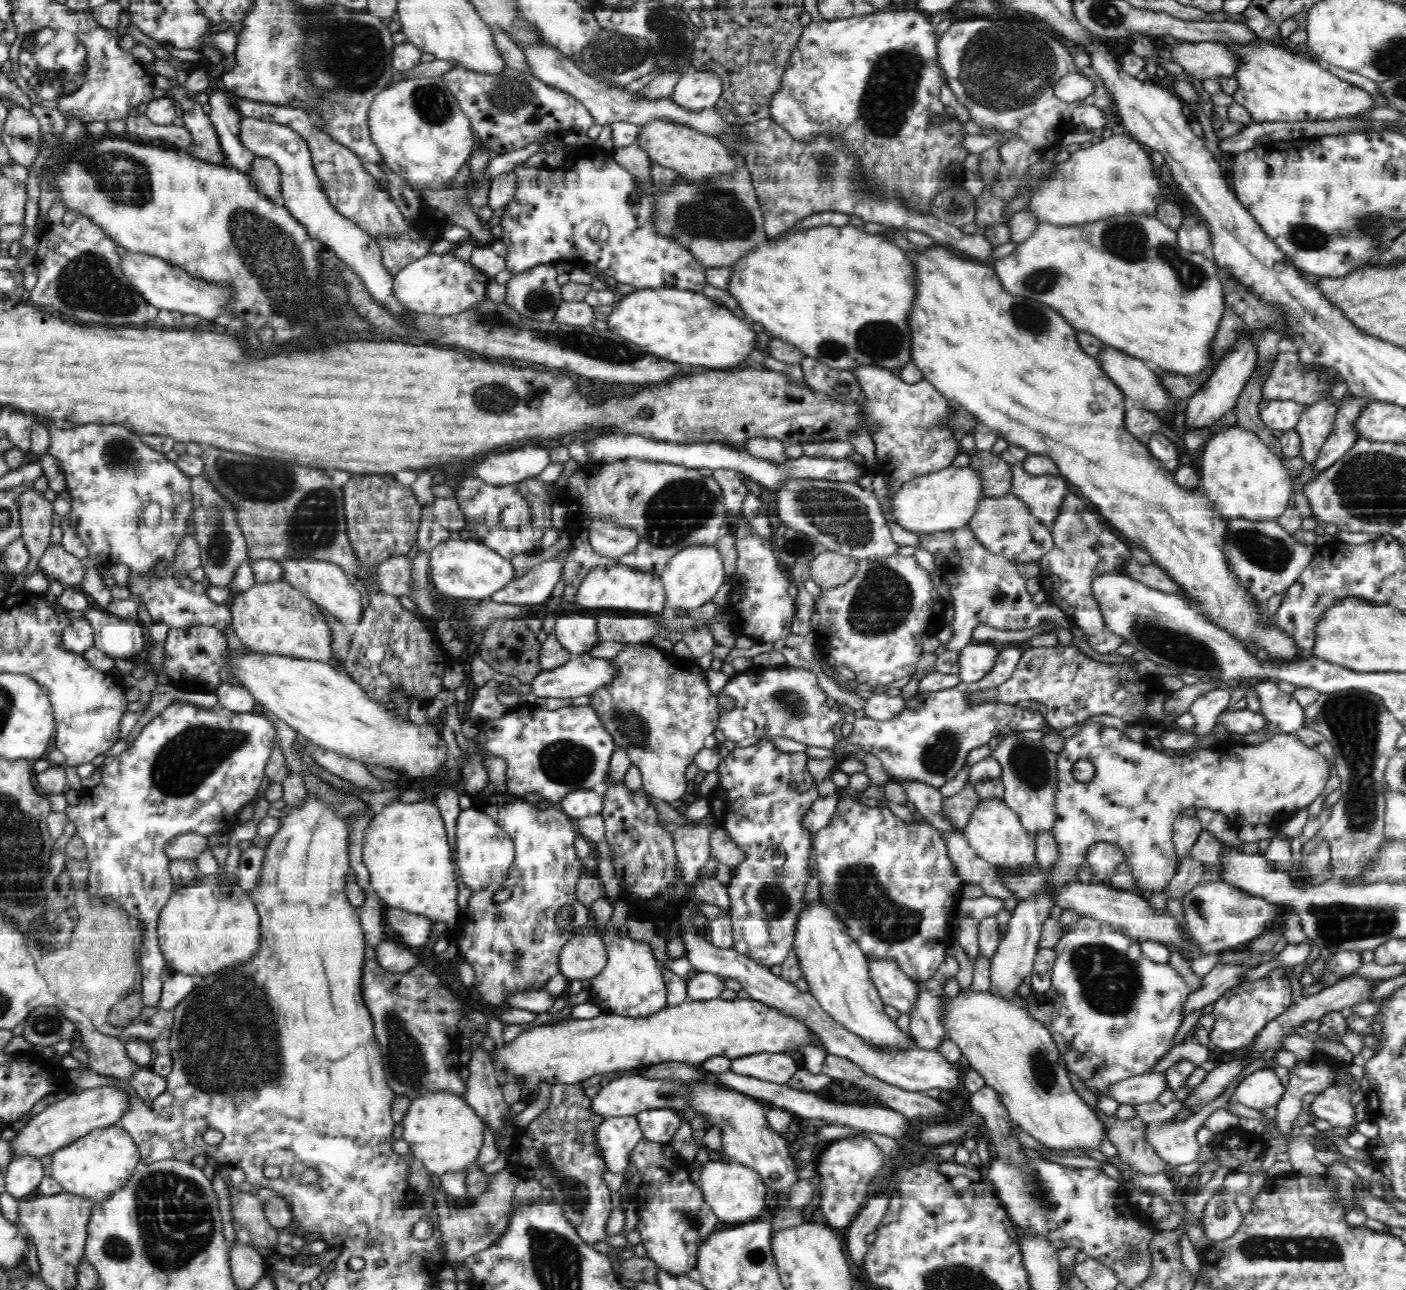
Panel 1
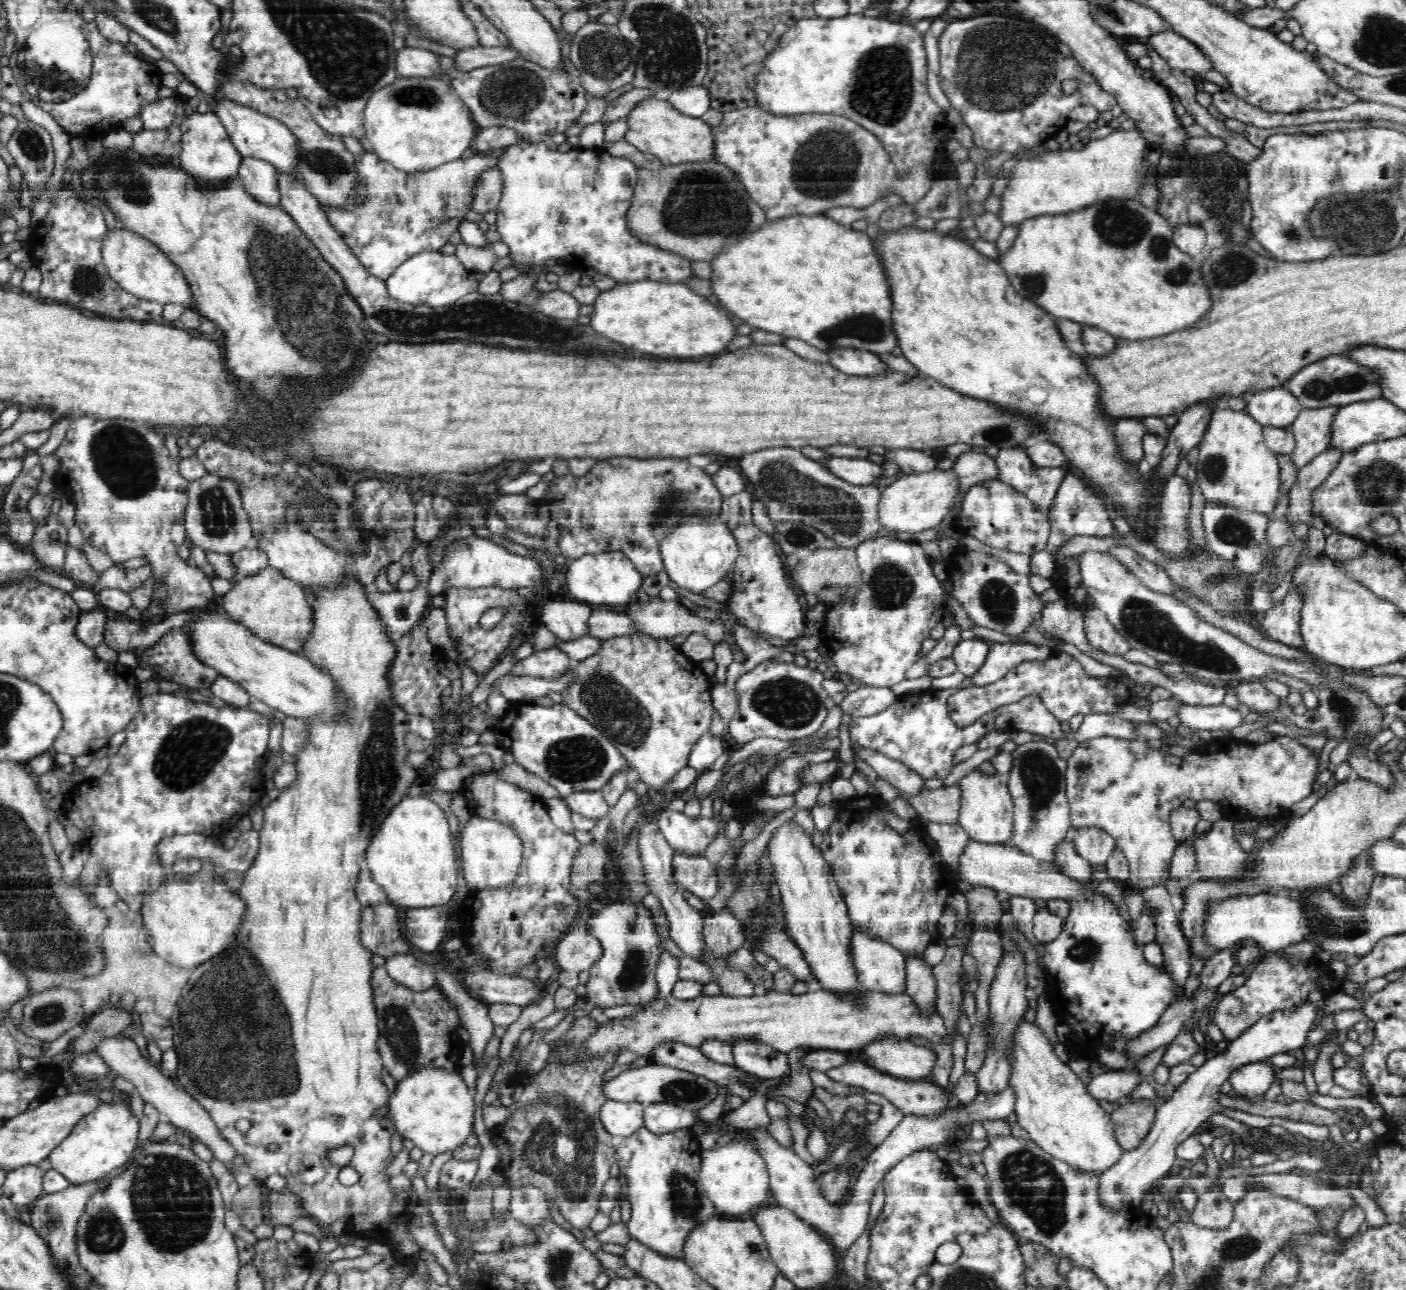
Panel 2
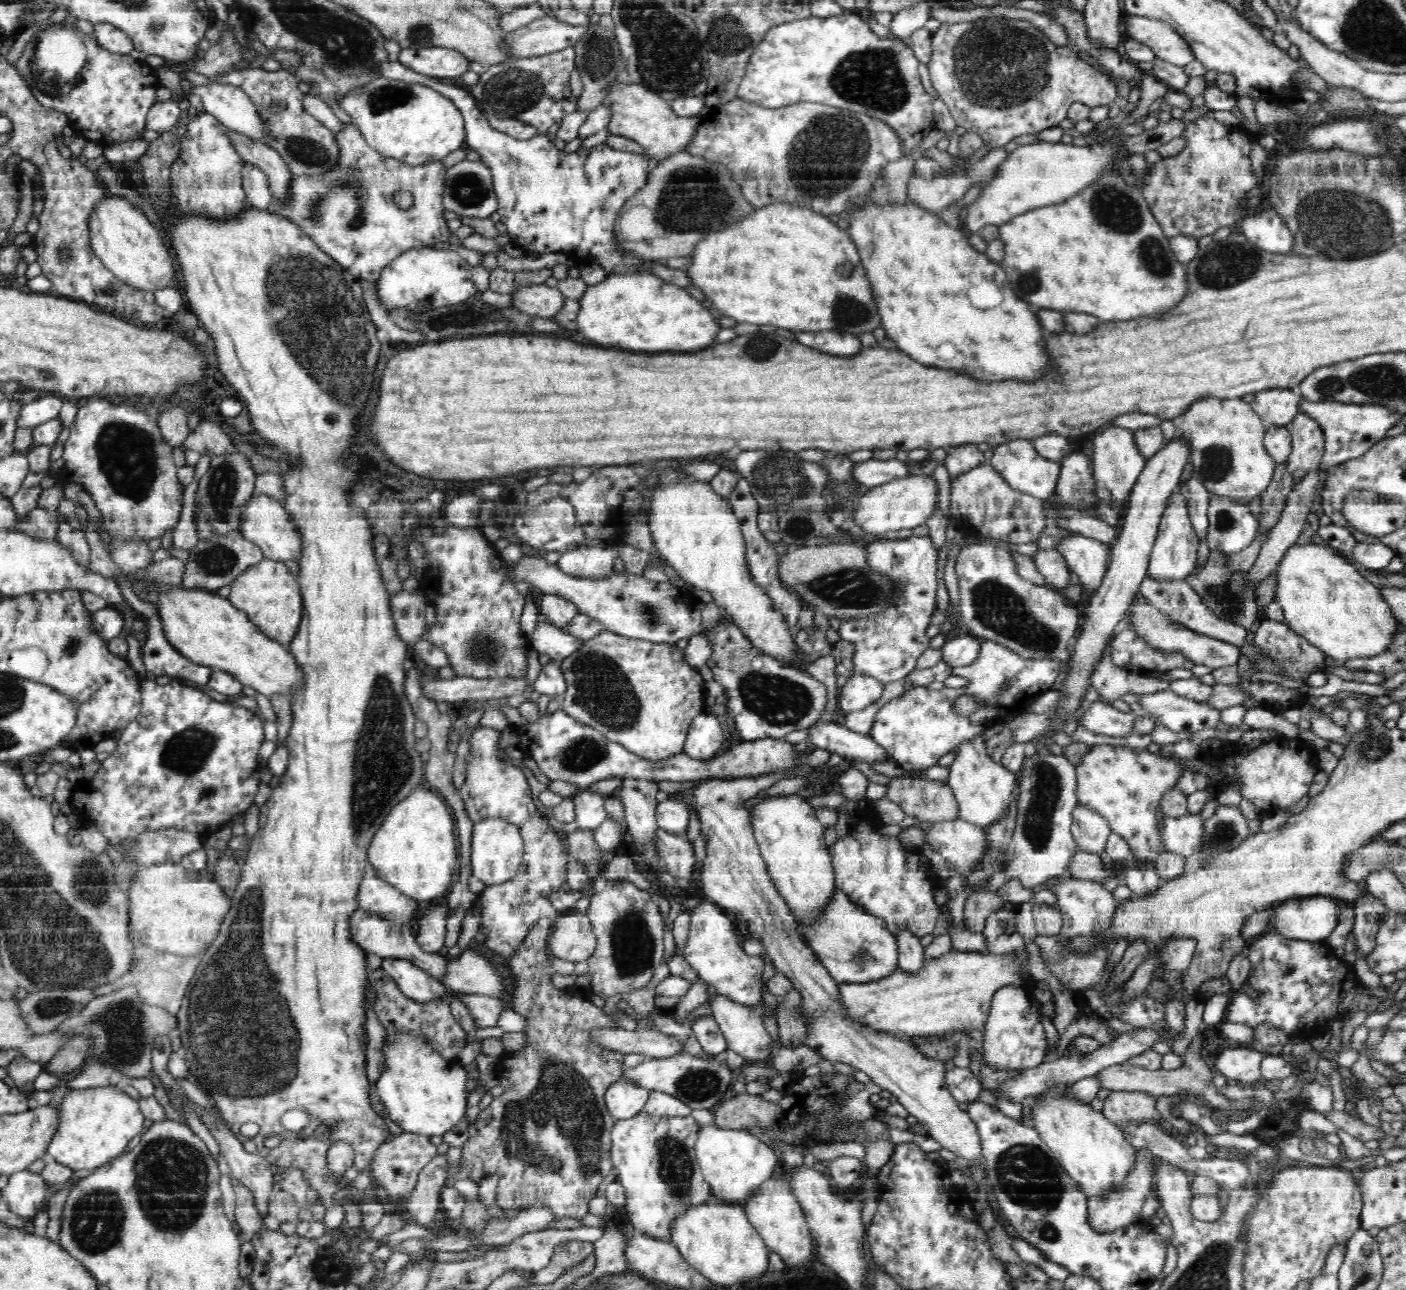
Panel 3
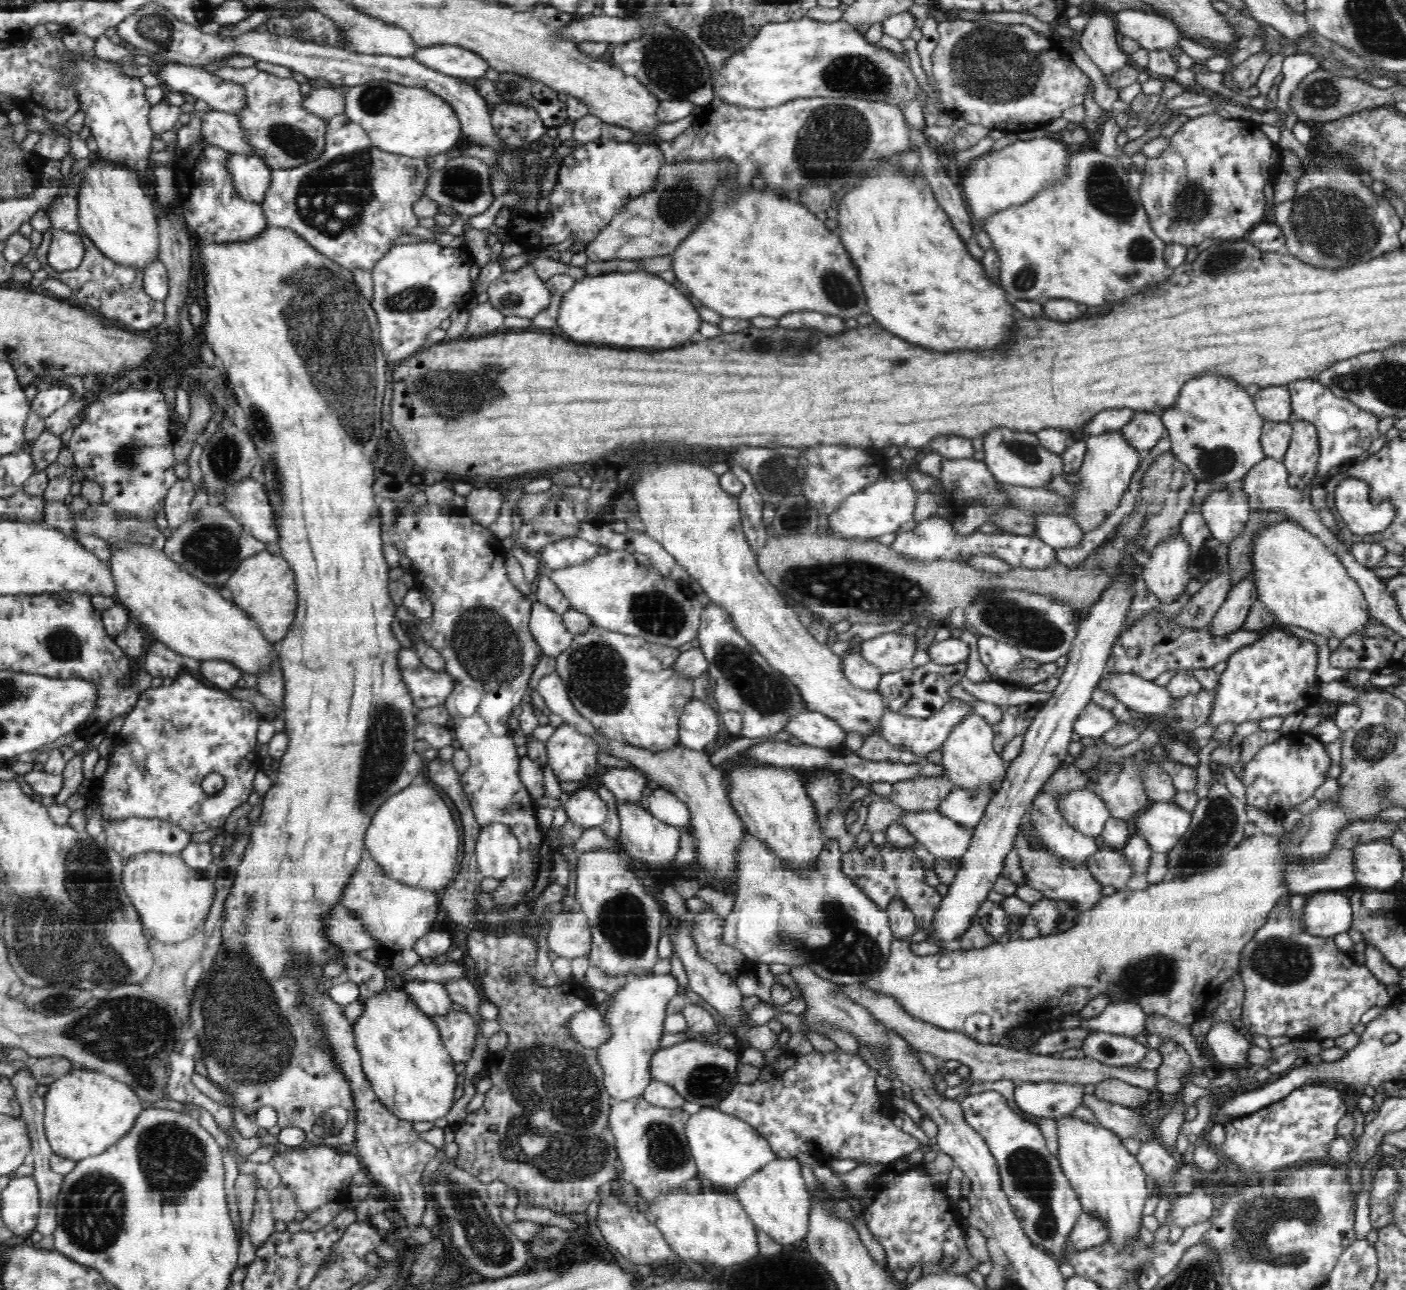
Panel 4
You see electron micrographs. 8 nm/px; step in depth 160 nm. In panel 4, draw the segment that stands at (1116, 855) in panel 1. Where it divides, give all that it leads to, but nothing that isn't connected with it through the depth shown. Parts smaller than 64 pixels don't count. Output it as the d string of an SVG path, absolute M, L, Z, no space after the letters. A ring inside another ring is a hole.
M1064 789L1055 798L1055 804L1071 828L1090 839L1100 839L1110 813L1094 789Z

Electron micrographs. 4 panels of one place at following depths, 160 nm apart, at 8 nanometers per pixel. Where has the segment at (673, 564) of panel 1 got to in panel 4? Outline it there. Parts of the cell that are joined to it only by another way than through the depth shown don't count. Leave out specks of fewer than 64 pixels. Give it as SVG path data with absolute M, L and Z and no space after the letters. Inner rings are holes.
M678 462L678 464L652 464L652 466L646 466L638 476L640 476L640 480L638 480L638 484L634 486L633 498L635 499L635 503L638 503L638 515L645 526L645 532L654 540L658 541L666 549L666 552L669 552L678 561L678 564L681 564L690 573L690 576L696 579L696 582L702 586L703 592L710 598L710 602L721 606L730 613L731 620L736 625L738 633L742 634L742 637L744 637L746 641L750 641L753 644L753 647L767 659L773 669L780 671L787 676L787 679L790 680L791 683L794 683L794 686L799 690L799 694L802 695L802 700L806 703L807 708L810 710L818 710L818 712L822 712L822 714L830 717L834 722L838 723L838 726L842 727L843 732L859 732L864 736L864 740L870 738L870 736L874 736L872 730L874 730L876 726L880 726L880 731L882 731L882 718L884 718L886 708L884 708L882 696L878 694L878 689L858 688L857 685L854 685L852 681L848 680L843 672L841 657L832 654L830 646L826 644L816 644L814 636L808 634L810 630L804 628L802 623L800 623L799 615L794 611L794 607L786 603L785 597L783 597L780 592L774 588L774 585L769 583L766 576L762 574L762 571L757 565L755 551L751 549L743 533L738 498L726 493L725 490L722 489L719 476L712 474L710 468L706 468L706 466L688 464L688 462Z

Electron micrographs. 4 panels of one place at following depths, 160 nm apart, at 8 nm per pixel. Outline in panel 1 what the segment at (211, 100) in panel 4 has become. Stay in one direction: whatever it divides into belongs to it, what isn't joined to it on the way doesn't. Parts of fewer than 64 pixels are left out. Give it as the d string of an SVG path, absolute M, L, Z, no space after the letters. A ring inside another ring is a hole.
M244 116L241 117L240 122L240 139L256 157L272 159L276 163L281 173L280 202L307 230L311 240L322 241L329 245L333 252L364 280L366 289L378 301L388 305L392 309L392 313L404 315L405 321L406 308L403 308L402 303L398 302L392 293L395 276L387 274L386 270L383 270L378 243L375 242L375 238L372 238L344 215L340 215L330 202L327 202L326 193L322 190L318 175L315 174L309 146L300 132L276 122L264 122Z

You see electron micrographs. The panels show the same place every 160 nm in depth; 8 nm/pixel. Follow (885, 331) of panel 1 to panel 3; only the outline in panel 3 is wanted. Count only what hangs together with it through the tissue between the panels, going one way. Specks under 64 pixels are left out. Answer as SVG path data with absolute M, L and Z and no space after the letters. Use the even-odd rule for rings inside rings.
M785 201L759 206L753 212L746 220L744 216L738 216L738 220L726 220L722 228L714 228L718 234L708 234L690 256L694 262L686 272L687 278L692 278L690 282L710 298L714 308L736 318L737 322L774 324L792 332L834 330L859 337L882 327L858 247L844 229L826 215Z

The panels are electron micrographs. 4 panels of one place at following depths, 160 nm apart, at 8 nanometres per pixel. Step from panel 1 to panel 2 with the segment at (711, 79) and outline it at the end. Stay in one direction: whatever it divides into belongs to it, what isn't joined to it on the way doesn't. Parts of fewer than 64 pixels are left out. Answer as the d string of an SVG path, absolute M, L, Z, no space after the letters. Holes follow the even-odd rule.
M704 85L675 90L667 98L677 111L694 118L700 118L710 110L710 100L710 91Z

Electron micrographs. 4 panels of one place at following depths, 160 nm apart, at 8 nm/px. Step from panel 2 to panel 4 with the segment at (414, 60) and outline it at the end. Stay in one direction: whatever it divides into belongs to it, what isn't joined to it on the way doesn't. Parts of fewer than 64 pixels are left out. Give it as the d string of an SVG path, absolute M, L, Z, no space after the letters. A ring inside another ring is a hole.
M454 44L420 47L413 57L428 68L437 69L438 72L460 79L480 79L489 68L489 64L481 56Z

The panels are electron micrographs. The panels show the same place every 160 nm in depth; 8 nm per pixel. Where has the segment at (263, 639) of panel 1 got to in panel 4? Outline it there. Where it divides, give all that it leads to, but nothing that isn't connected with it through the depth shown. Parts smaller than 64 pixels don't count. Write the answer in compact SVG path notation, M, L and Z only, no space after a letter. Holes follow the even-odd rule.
M269 551L255 553L240 562L238 568L231 573L226 582L231 590L233 602L238 605L246 614L259 624L259 631L263 633L266 640L277 645L290 631L291 624L297 609L298 597L296 592L295 574L289 563L281 555L272 555Z

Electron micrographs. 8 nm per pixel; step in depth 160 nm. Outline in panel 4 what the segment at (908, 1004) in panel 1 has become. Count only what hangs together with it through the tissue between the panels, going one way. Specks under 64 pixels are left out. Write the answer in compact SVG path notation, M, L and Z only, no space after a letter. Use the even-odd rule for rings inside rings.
M744 832L738 850L736 850L736 866L734 866L734 884L737 888L734 910L725 918L722 924L722 943L726 946L734 947L735 950L742 952L753 962L760 962L766 965L785 964L792 968L806 967L808 971L814 972L816 976L824 980L836 983L837 985L856 985L863 984L866 980L872 979L874 976L882 973L886 968L887 960L890 956L890 944L892 944L892 936L888 914L886 911L878 908L878 906L866 896L858 885L854 885L853 878L845 873L844 862L842 861L843 852L840 849L839 843L836 840L828 839L826 847L821 852L819 861L819 870L814 870L810 873L794 873L788 861L783 860L779 854L767 842L759 840L752 833Z

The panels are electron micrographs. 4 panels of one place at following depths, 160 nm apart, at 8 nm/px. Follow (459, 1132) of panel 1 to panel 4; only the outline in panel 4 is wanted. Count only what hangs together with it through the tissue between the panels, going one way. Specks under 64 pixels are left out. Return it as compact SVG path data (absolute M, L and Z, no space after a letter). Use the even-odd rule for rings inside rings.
M385 987L382 994L368 998L364 1006L364 1014L353 1024L354 1040L362 1059L364 1074L372 1082L371 1087L378 1100L381 1100L394 1116L411 1123L436 1122L446 1117L455 1102L457 1074L454 1071L455 1062L442 1042L437 1025L430 1020L428 1014L422 1014L417 1004L410 1002L410 996L405 989L394 990L393 987Z

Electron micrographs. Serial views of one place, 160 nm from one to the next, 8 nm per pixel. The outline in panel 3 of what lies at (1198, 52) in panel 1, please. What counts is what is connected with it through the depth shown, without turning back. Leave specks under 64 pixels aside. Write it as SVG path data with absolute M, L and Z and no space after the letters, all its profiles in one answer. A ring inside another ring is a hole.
M1127 14L1127 33L1149 46L1156 57L1179 67L1195 59L1190 45L1168 23Z

